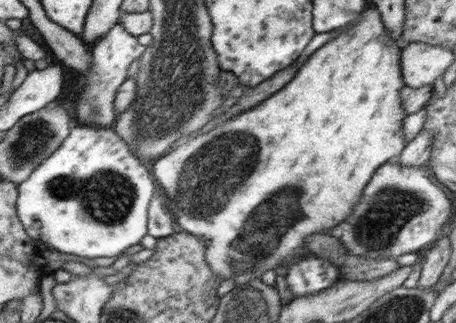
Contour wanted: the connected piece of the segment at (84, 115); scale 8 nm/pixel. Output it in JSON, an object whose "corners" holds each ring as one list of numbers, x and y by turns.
{"corners":[[121,22,116,23,102,39,96,41,93,46,93,65,90,76,85,78,84,90,80,92,76,104,77,117,75,124,91,127,113,127,117,121,116,111,117,93,122,84,128,79,132,65,140,58,140,54,146,50,144,45,138,43,138,37,124,29]]}

